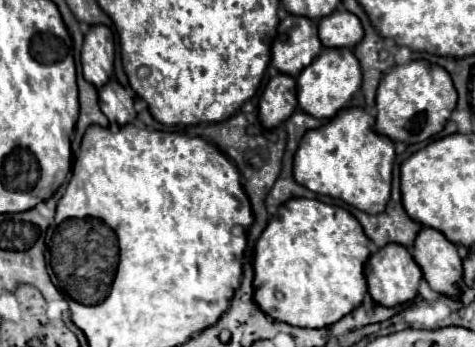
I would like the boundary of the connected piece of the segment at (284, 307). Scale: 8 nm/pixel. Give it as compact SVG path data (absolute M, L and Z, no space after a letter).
M291 199L285 201L277 215L267 223L255 247L255 277L253 277L253 299L259 309L271 315L277 321L289 323L293 327L321 329L329 321L335 323L349 315L355 307L361 305L363 295L367 293L365 281L365 263L369 257L367 249L369 239L363 233L363 227L351 213L343 207L327 205L317 199Z

